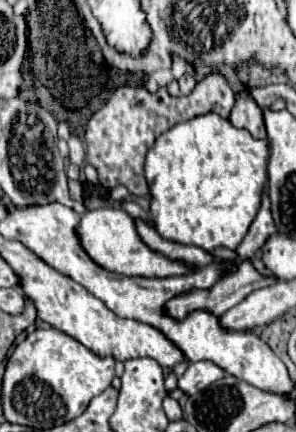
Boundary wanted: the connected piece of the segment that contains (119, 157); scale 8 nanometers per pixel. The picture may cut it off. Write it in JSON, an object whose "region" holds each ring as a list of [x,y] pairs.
{"region":[[[216,73],[202,79],[186,97],[170,97],[168,91],[162,87],[156,93],[150,93],[146,87],[118,87],[110,95],[108,103],[100,111],[96,111],[86,125],[86,161],[96,167],[98,181],[106,189],[124,185],[130,193],[148,197],[148,185],[144,179],[144,157],[154,145],[156,137],[176,123],[194,119],[198,115],[216,113],[228,119],[234,103],[236,99],[232,89],[228,87],[226,79]]]}

